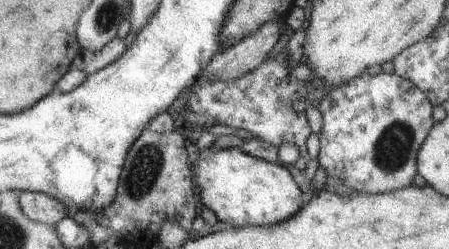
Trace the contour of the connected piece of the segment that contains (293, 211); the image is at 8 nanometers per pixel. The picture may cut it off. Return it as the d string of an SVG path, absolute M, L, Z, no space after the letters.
M214 147L200 151L199 158L195 164L196 166L191 167L191 169L201 207L206 207L213 211L219 222L222 221L233 228L276 225L297 216L297 213L305 205L301 200L303 193L299 185L295 183L291 173L289 173L284 164L280 163L277 165L272 162L256 159L239 148L228 148L218 151Z

